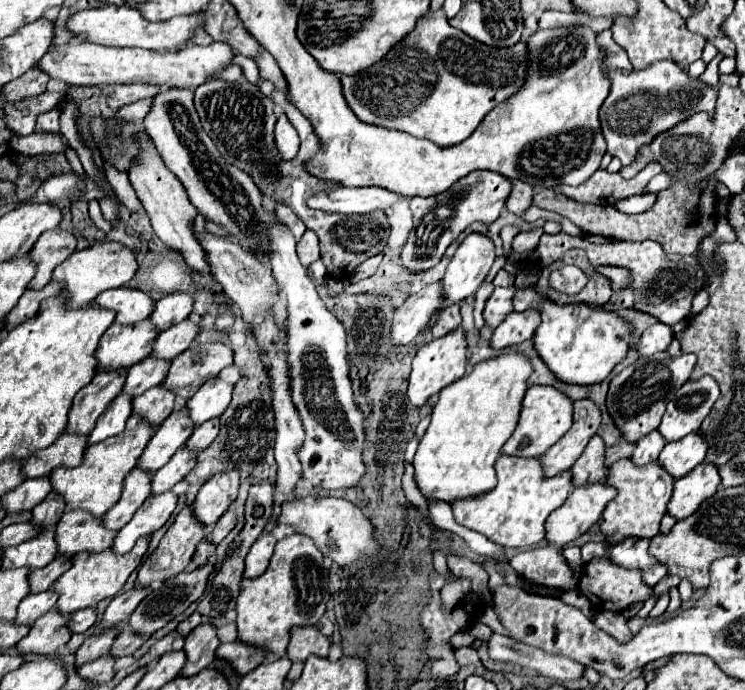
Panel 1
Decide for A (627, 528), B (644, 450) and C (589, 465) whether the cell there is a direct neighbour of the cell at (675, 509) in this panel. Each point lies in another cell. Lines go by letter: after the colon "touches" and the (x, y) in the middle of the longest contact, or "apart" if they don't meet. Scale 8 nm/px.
A: touches (671, 496)
B: apart
C: apart

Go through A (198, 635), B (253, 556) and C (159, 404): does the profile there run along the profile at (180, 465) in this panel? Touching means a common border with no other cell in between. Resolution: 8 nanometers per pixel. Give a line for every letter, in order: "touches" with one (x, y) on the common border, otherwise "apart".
A: apart
B: apart
C: apart

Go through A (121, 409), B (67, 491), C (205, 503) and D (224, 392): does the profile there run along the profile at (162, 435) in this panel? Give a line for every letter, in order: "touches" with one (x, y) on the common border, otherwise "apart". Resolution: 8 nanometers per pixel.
A: apart
B: touches (146, 446)
C: apart
D: touches (190, 416)

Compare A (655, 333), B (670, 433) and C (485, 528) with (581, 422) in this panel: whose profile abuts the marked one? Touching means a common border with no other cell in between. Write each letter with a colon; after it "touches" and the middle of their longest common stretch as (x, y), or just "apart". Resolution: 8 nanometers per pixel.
A: apart
B: apart
C: touches (546, 475)

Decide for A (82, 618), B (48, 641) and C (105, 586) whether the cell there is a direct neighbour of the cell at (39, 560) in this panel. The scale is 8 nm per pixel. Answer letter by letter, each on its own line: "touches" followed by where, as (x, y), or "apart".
A: apart
B: apart
C: apart

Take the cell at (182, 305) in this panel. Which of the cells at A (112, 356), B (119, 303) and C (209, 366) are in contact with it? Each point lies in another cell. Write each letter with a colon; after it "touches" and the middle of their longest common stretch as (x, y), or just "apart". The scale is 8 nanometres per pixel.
A: touches (154, 325)
B: touches (153, 310)
C: apart

